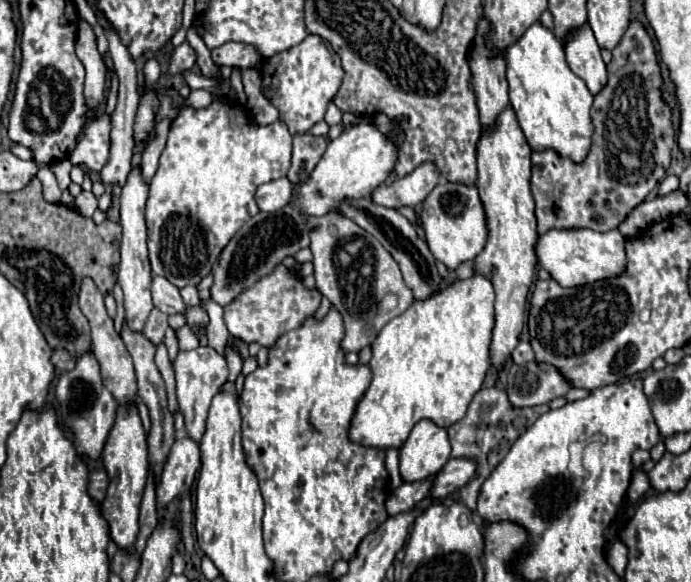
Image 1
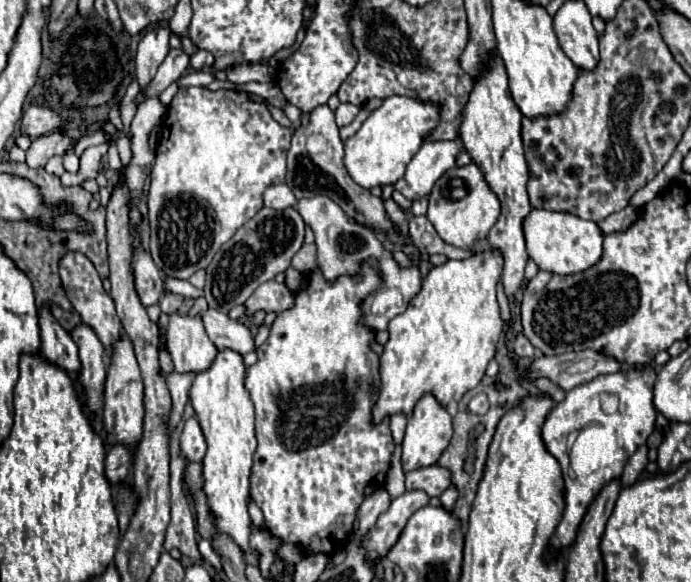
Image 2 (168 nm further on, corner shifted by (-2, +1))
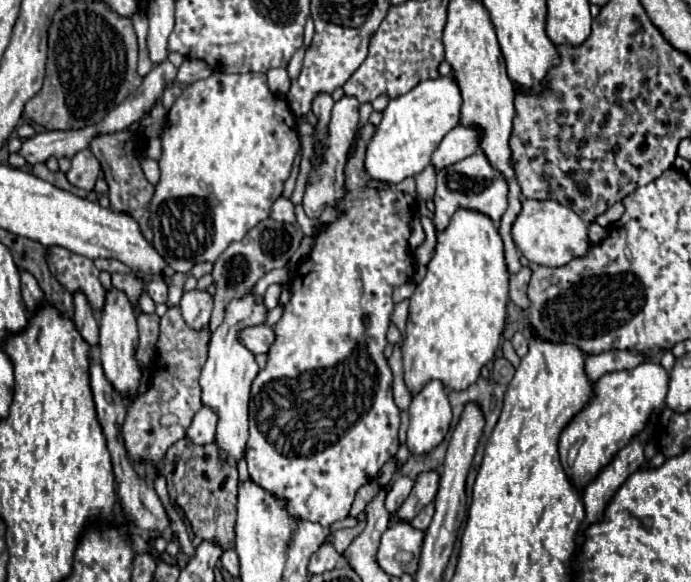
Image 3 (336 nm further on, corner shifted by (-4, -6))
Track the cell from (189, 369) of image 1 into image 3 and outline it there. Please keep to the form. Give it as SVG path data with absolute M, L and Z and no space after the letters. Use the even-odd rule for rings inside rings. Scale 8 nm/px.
M200 289L186 291L180 301L184 321L196 329L208 325L212 307L214 307L214 297L208 291L200 291Z

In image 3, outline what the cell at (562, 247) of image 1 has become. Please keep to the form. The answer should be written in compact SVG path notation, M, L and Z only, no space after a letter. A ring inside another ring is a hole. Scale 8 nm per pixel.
M522 199L522 211L512 225L512 239L530 263L546 267L562 267L564 263L568 263L568 259L584 255L584 251L588 251L590 247L586 223L570 207L564 207L562 203L552 199Z

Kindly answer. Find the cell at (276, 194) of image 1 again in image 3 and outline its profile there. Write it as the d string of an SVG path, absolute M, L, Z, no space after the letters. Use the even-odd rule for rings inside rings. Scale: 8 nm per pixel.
M278 197L272 205L272 213L270 217L274 221L280 221L280 223L296 223L296 215L294 215L294 205L290 199L284 199L284 197Z

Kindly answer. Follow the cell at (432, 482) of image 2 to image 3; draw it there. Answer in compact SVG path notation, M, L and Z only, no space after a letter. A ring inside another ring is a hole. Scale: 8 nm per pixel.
M402 475L394 479L392 489L390 489L388 495L386 495L386 509L388 509L390 513L396 513L396 511L400 509L400 505L406 501L408 493L412 491L412 483L414 483L414 479L402 477Z

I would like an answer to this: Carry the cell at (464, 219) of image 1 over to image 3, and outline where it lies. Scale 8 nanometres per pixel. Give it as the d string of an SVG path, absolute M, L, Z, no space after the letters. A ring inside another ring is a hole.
M478 151L454 165L438 171L438 187L436 187L436 195L434 195L434 205L436 205L434 225L440 231L450 223L450 217L454 215L456 207L474 209L474 211L488 215L492 221L498 221L508 207L506 177L496 167L492 167L492 163L488 161L488 157L482 151Z

